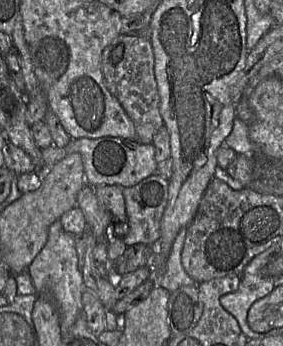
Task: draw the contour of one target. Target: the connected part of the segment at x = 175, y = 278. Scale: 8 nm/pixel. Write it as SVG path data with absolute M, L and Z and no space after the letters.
M182 228L173 242L164 274L160 279L156 279L156 286L164 288L169 293L173 293L182 286L197 286L200 284L186 273L181 263L185 236L186 228Z

